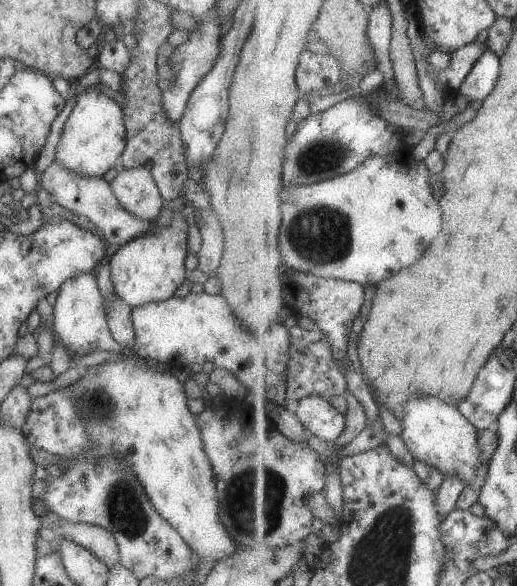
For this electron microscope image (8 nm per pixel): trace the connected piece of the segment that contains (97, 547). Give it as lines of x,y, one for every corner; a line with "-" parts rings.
62,520
60,524
40,526
36,534
50,544
60,538
70,540
86,548
108,569
118,563
118,546
106,528
91,523
72,523

